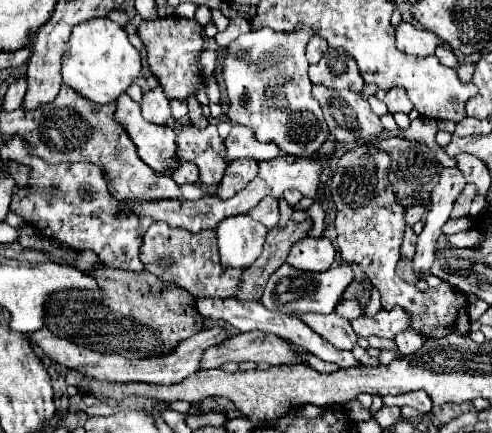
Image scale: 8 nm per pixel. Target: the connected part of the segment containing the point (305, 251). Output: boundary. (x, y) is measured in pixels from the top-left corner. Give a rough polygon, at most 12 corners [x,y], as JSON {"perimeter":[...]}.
{"perimeter":[[326,236],[304,238],[286,262],[298,270],[322,272],[334,250]]}

